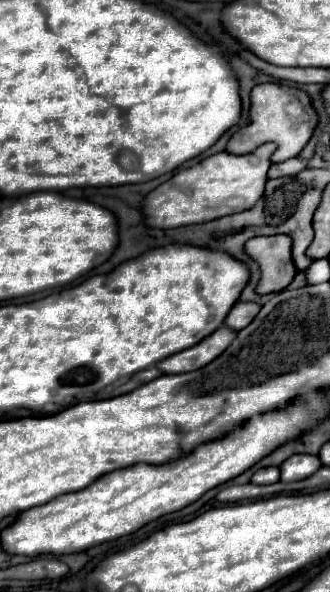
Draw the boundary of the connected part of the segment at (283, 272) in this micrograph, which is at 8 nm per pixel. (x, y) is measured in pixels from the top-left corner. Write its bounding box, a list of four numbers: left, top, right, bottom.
[245,235,297,295]

